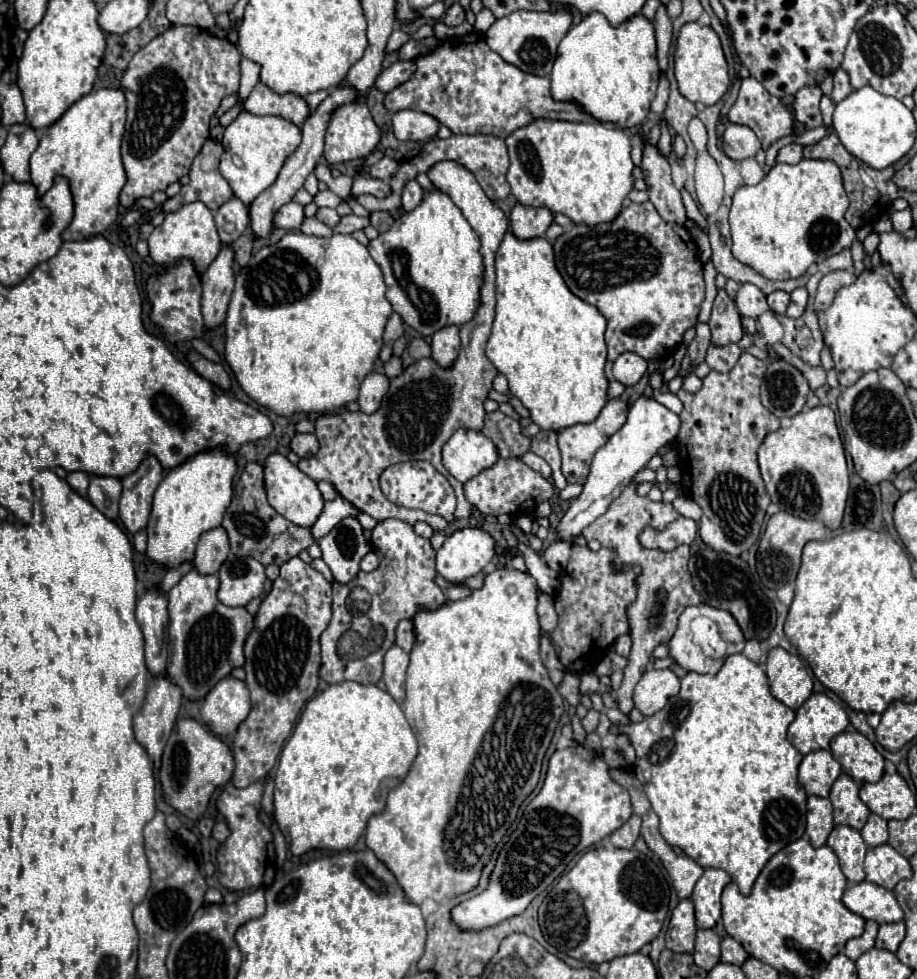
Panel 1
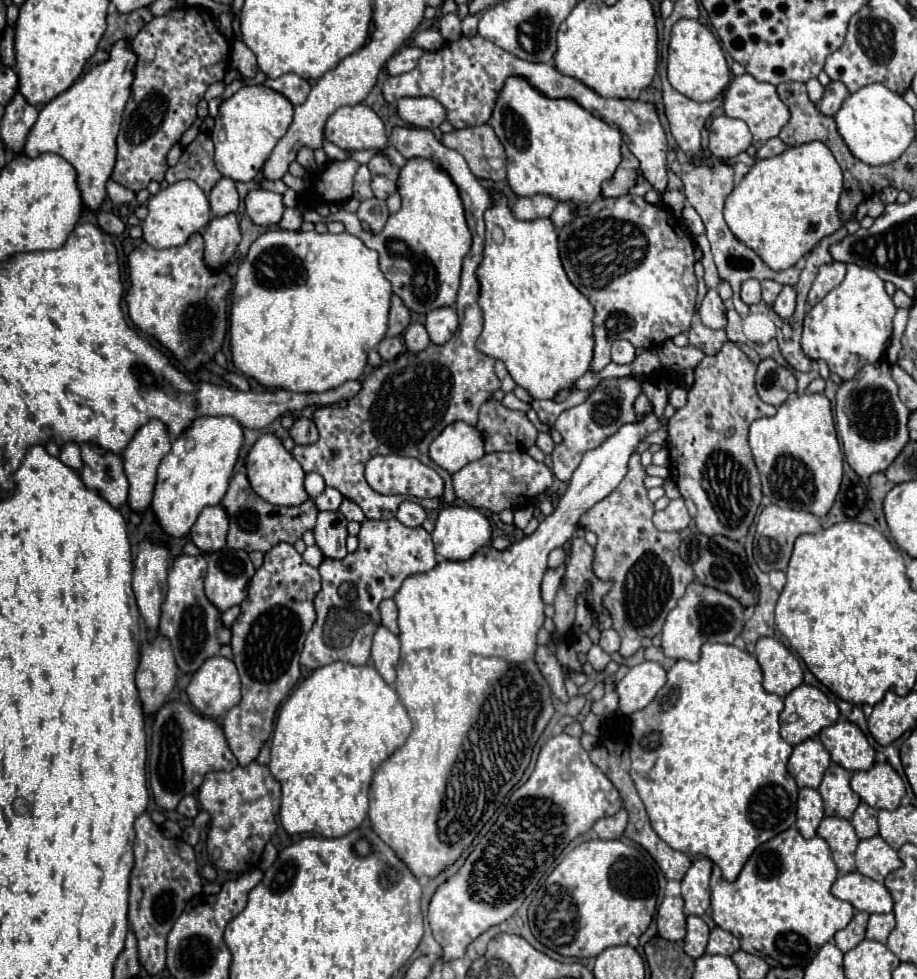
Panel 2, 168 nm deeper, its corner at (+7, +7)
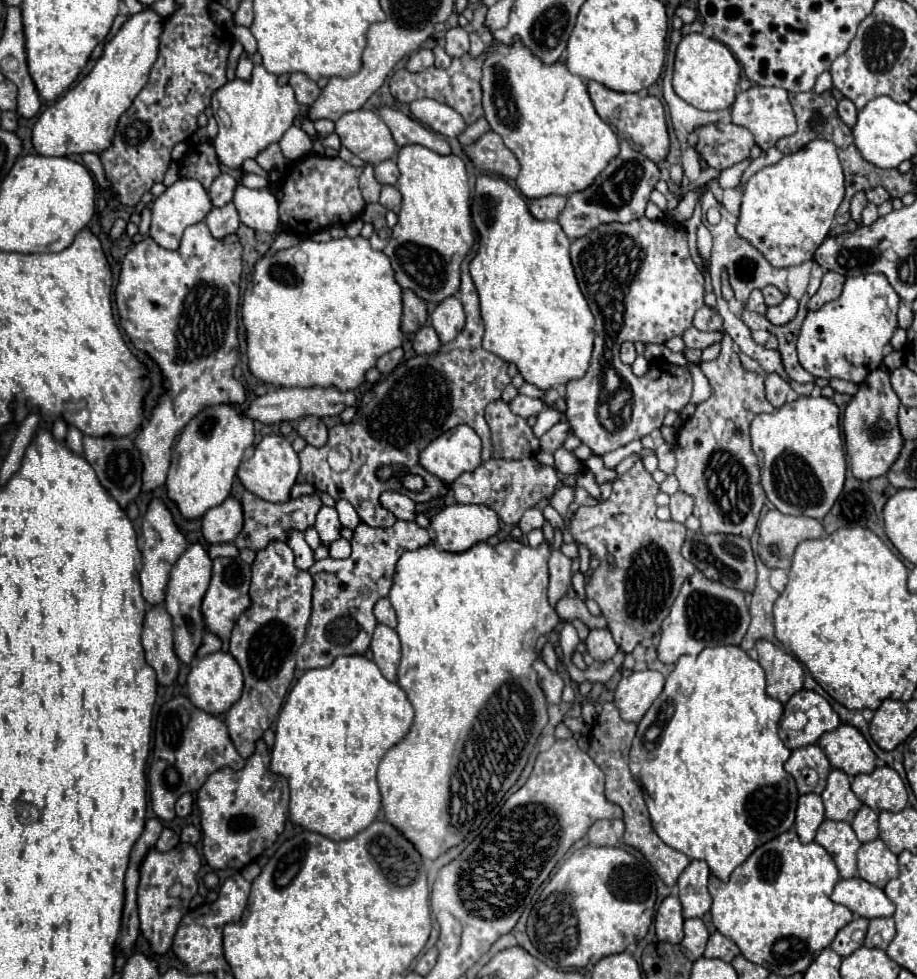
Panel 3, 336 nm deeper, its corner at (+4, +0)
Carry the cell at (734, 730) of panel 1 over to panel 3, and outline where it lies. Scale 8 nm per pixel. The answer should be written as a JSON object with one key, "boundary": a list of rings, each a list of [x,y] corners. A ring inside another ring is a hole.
{"boundary":[[[719,646],[719,648],[705,648],[697,658],[691,656],[681,656],[673,668],[673,672],[669,674],[663,692],[659,694],[659,698],[651,704],[651,708],[647,710],[647,714],[643,716],[643,720],[639,722],[637,734],[633,738],[633,746],[629,752],[629,768],[631,774],[641,786],[643,786],[643,794],[645,794],[645,802],[649,808],[649,816],[653,822],[653,828],[657,832],[657,836],[671,848],[683,852],[689,858],[695,860],[705,860],[711,868],[711,872],[721,878],[723,882],[729,880],[731,872],[743,864],[743,860],[747,860],[747,856],[759,846],[765,844],[767,840],[773,840],[777,834],[787,832],[793,826],[795,820],[795,806],[797,806],[797,788],[793,778],[785,772],[783,764],[787,762],[787,758],[791,756],[791,750],[781,742],[777,730],[779,730],[779,720],[783,716],[783,704],[779,700],[773,700],[771,696],[765,694],[765,672],[759,666],[757,660],[749,658],[745,650],[741,650],[739,646]]]}

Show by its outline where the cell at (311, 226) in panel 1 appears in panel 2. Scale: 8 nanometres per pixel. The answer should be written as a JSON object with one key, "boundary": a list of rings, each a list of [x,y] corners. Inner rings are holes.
{"boundary":[[[286,209],[284,217],[280,221],[280,227],[282,229],[300,229],[302,223],[304,223],[304,219],[302,219],[302,213],[298,209]]]}

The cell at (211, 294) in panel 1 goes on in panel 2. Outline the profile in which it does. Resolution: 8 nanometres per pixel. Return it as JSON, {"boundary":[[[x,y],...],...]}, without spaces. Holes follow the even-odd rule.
{"boundary":[[[230,213],[226,217],[214,217],[208,227],[202,229],[204,237],[204,261],[212,271],[222,271],[224,265],[234,255],[240,243],[240,229],[236,215]]]}

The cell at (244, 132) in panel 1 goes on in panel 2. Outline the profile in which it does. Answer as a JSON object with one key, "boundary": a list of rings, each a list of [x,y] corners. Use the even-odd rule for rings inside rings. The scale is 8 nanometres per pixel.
{"boundary":[[[262,85],[242,87],[228,101],[220,105],[220,113],[216,117],[216,125],[212,131],[212,141],[216,147],[216,167],[224,177],[230,177],[240,183],[250,183],[264,167],[272,149],[288,131],[292,123],[294,107],[292,103]]]}

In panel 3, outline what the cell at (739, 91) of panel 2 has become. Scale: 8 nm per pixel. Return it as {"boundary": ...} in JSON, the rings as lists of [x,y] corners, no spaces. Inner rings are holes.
{"boundary":[[[753,86],[747,92],[739,92],[737,100],[731,108],[731,116],[733,116],[733,124],[747,128],[753,136],[755,142],[763,148],[769,150],[771,146],[775,146],[775,142],[783,136],[791,136],[797,130],[795,124],[795,114],[793,108],[787,100],[787,92],[783,88],[763,88],[763,86]]]}

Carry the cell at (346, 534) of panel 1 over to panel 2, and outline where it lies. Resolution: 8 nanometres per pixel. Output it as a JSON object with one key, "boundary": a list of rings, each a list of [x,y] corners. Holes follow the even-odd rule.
{"boundary":[[[322,511],[318,513],[318,521],[314,527],[316,545],[328,559],[344,559],[346,539],[348,539],[348,521],[340,511]]]}

